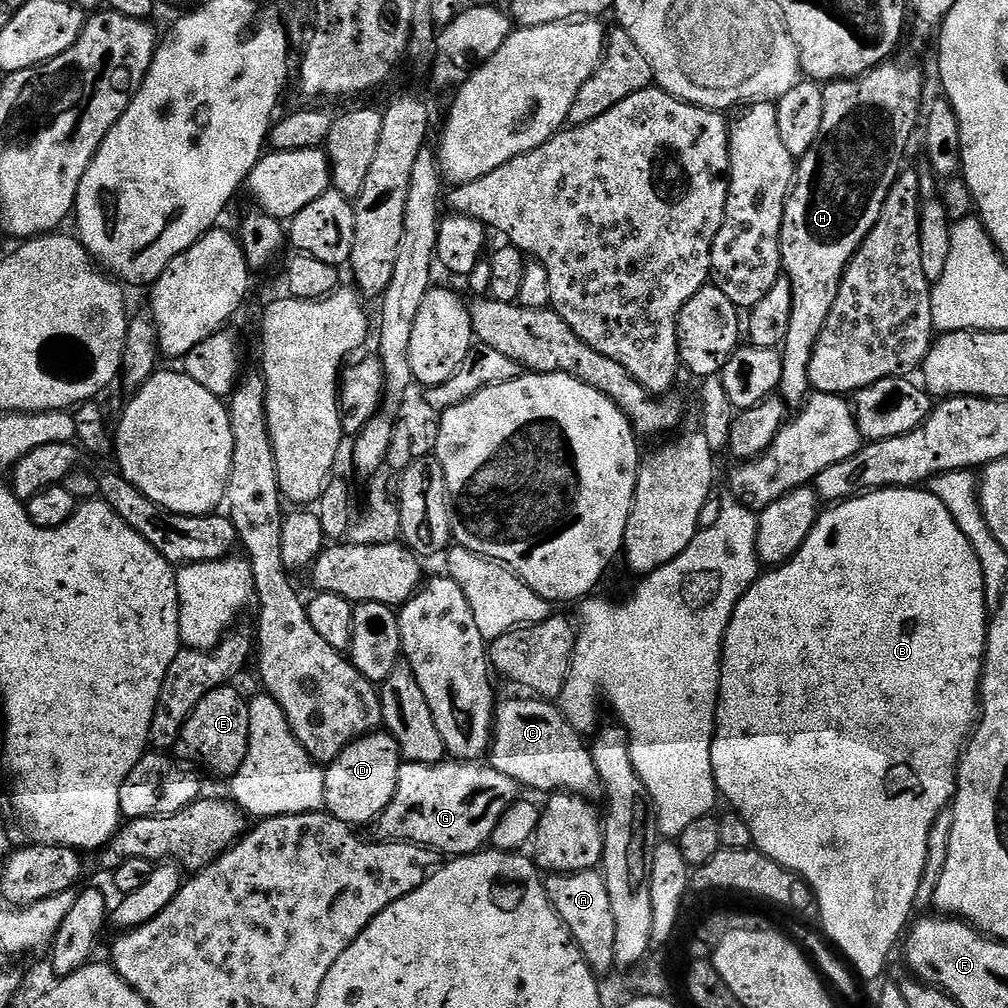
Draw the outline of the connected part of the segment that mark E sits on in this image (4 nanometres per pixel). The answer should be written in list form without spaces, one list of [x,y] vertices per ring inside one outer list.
[[[236,686],[210,690],[184,723],[183,747],[188,747],[214,775],[231,778],[246,758],[250,720],[249,701]]]

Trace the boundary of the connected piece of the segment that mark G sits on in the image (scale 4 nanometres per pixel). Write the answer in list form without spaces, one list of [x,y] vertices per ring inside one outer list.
[[[484,762],[401,763],[400,781],[391,811],[393,813],[404,812],[404,820],[390,821],[389,830],[397,832],[400,835],[397,837],[403,838],[405,841],[422,844],[437,853],[449,852],[447,855],[452,858],[471,856],[473,852],[481,851],[491,841],[495,827],[502,821],[508,808],[517,804],[517,801],[521,799],[522,788],[506,774],[494,770],[487,763],[480,763]]]

